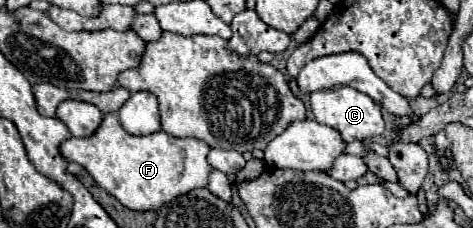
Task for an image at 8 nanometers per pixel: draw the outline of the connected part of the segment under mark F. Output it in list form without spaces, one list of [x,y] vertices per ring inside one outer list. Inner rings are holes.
[[[115,112],[105,114],[93,136],[69,138],[61,144],[61,154],[69,162],[81,164],[95,178],[95,182],[113,194],[123,206],[141,212],[157,210],[181,194],[187,194],[195,188],[205,188],[213,170],[207,162],[209,150],[211,146],[203,140],[179,140],[171,134],[165,134],[163,130],[147,136],[127,134]]]

